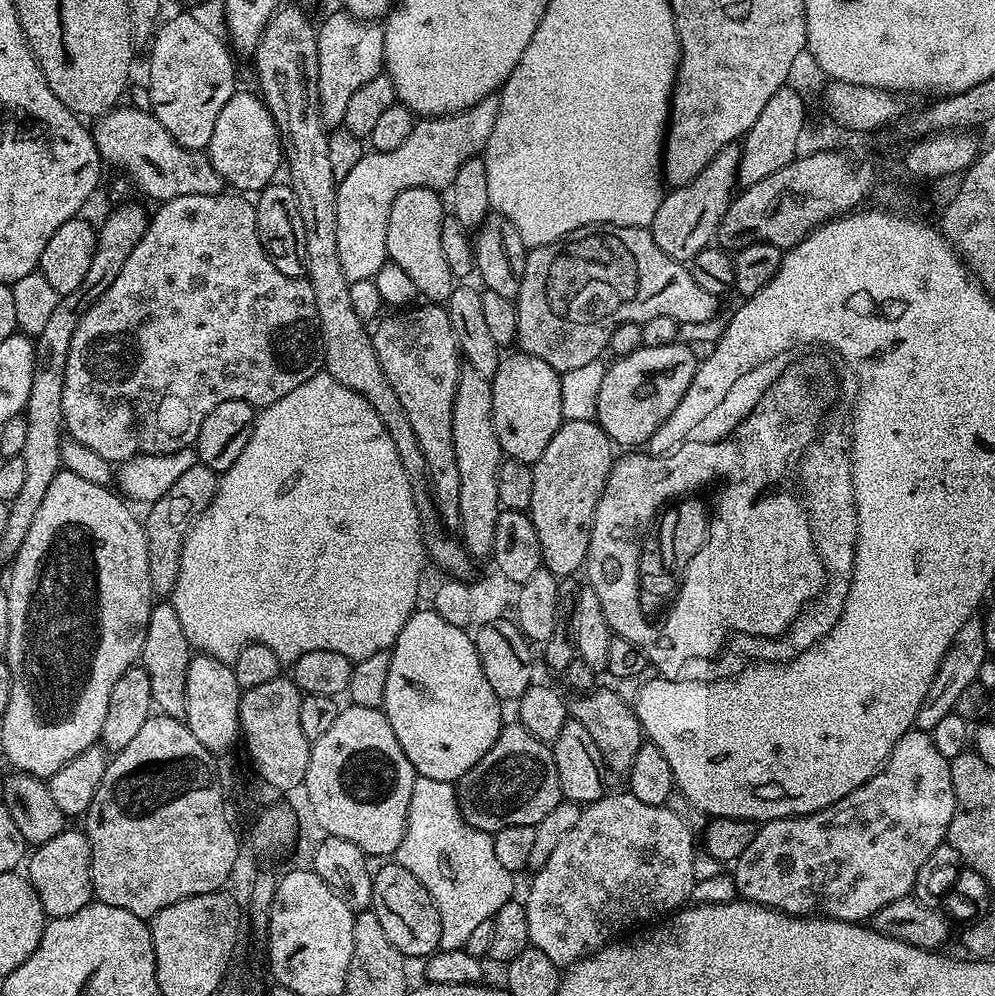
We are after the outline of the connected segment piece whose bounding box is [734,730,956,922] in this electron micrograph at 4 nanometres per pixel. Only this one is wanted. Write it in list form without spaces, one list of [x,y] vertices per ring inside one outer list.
[[[927,731],[907,732],[888,755],[887,764],[879,772],[873,774],[865,784],[858,786],[858,790],[846,794],[846,798],[809,816],[787,816],[777,820],[764,820],[757,827],[754,842],[750,842],[750,846],[746,846],[746,850],[742,850],[742,854],[734,861],[737,893],[743,899],[755,904],[764,904],[767,908],[777,908],[779,912],[785,912],[788,916],[827,916],[829,920],[871,921],[873,914],[882,910],[882,906],[890,906],[890,902],[901,900],[903,896],[909,895],[915,889],[918,870],[922,870],[922,862],[926,862],[926,858],[930,858],[930,854],[934,854],[934,850],[938,850],[938,846],[945,843],[955,809],[956,799],[950,778],[949,757],[938,754],[938,746],[934,746],[931,735]]]

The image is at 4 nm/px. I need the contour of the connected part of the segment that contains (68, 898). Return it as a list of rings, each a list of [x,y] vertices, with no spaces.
[[[66,830],[58,834],[58,838],[50,838],[50,842],[39,845],[33,852],[36,853],[33,856],[31,853],[26,860],[26,875],[38,894],[45,917],[78,914],[78,910],[93,903],[92,855],[90,842],[83,831]]]

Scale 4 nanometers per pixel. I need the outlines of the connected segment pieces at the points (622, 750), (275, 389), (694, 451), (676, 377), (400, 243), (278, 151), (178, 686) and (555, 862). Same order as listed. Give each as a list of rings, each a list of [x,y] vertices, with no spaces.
[[[603,686],[583,694],[572,694],[567,697],[567,715],[571,719],[582,722],[598,745],[598,754],[602,754],[605,769],[609,773],[620,772],[627,774],[630,766],[634,766],[634,754],[638,754],[642,743],[642,729],[640,719],[636,716],[636,709],[619,691]]]
[[[186,194],[186,198],[163,201],[157,207],[160,209],[151,213],[147,230],[142,234],[138,246],[130,250],[130,258],[126,258],[122,270],[118,270],[118,278],[110,282],[108,289],[76,323],[74,336],[70,338],[70,352],[66,354],[62,414],[67,435],[82,442],[82,446],[90,446],[94,454],[113,462],[123,462],[132,460],[135,456],[166,454],[192,448],[206,414],[210,414],[210,410],[214,410],[218,402],[241,400],[259,410],[278,402],[278,398],[286,398],[290,390],[302,386],[302,382],[321,371],[324,343],[318,322],[318,306],[314,306],[314,290],[310,282],[306,278],[282,274],[282,270],[274,267],[274,262],[270,262],[270,258],[262,250],[262,242],[258,238],[255,203],[243,195],[232,195],[236,196]]]
[[[689,439],[680,447],[673,448],[666,456],[653,456],[644,450],[629,451],[632,452],[629,456],[621,460],[619,457],[613,463],[606,478],[590,530],[586,584],[594,590],[594,594],[604,596],[602,614],[606,614],[606,622],[612,620],[609,625],[615,635],[624,632],[624,612],[636,612],[636,606],[640,603],[635,541],[645,532],[640,524],[632,524],[628,514],[634,516],[634,520],[644,520],[644,516],[661,511],[658,502],[662,502],[662,496],[672,502],[714,480],[716,463],[722,453],[715,443],[703,444],[696,439]]]
[[[683,342],[666,346],[639,348],[629,356],[613,359],[605,367],[602,390],[598,390],[596,423],[612,439],[613,445],[647,445],[649,438],[674,414],[674,406],[682,402],[698,367],[695,356]]]
[[[411,188],[402,194],[390,206],[390,222],[386,226],[386,246],[388,247],[389,261],[397,263],[412,278],[414,286],[421,297],[432,302],[440,302],[451,294],[454,287],[454,277],[450,266],[444,264],[442,258],[442,222],[446,215],[446,204],[443,199],[436,200],[437,193],[427,188]]]
[[[238,90],[230,102],[222,106],[214,122],[214,134],[210,134],[206,155],[225,185],[232,187],[233,184],[236,187],[233,189],[241,193],[259,194],[277,179],[276,171],[282,168],[282,137],[267,104],[255,91]]]
[[[156,602],[147,613],[148,625],[144,639],[140,641],[139,663],[150,678],[150,694],[153,705],[163,715],[183,717],[186,710],[186,670],[194,655],[186,634],[182,630],[182,622],[178,622],[178,614],[174,614],[171,602]]]
[[[621,790],[606,794],[581,811],[578,822],[554,846],[550,858],[535,869],[528,900],[523,901],[526,922],[530,926],[531,947],[542,950],[550,962],[571,966],[592,955],[605,944],[613,943],[619,932],[644,924],[655,916],[661,918],[685,907],[692,900],[696,885],[698,852],[692,846],[692,832],[688,824],[672,806],[650,806],[638,802],[632,793]]]

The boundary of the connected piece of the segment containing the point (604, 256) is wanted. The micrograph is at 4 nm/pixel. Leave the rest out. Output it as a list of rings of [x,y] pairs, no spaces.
[[[617,224],[579,228],[573,232],[567,232],[559,240],[531,249],[524,258],[524,269],[520,275],[520,292],[516,295],[515,301],[518,310],[516,344],[519,351],[530,354],[534,358],[542,358],[542,362],[546,362],[553,370],[561,374],[570,370],[578,370],[578,366],[586,366],[586,362],[600,360],[605,355],[610,342],[610,334],[614,334],[614,330],[620,324],[626,322],[645,324],[650,318],[658,318],[659,316],[674,318],[681,326],[704,324],[715,314],[716,304],[718,304],[717,297],[706,294],[706,290],[702,290],[702,286],[698,286],[698,282],[694,282],[691,271],[681,261],[670,258],[662,250],[658,250],[658,242],[654,242],[648,228],[623,228]]]

